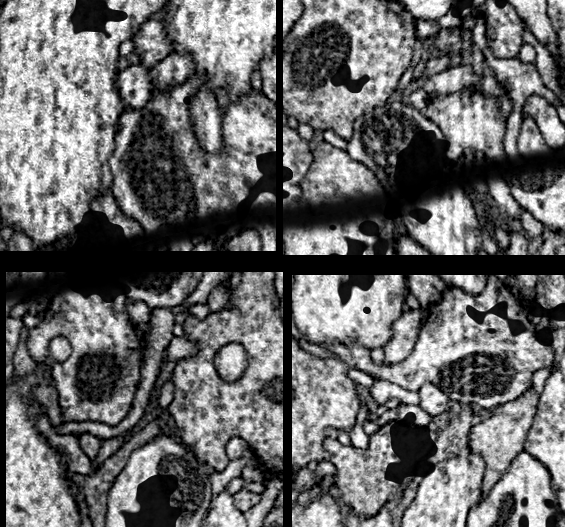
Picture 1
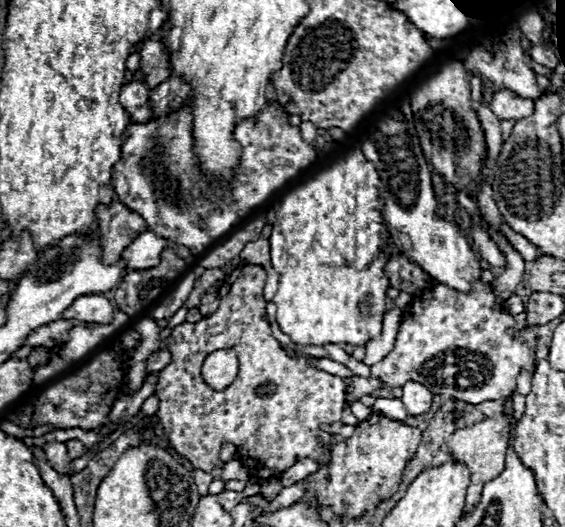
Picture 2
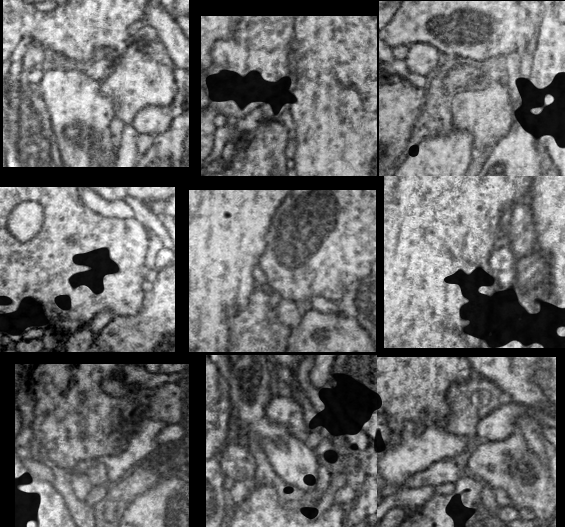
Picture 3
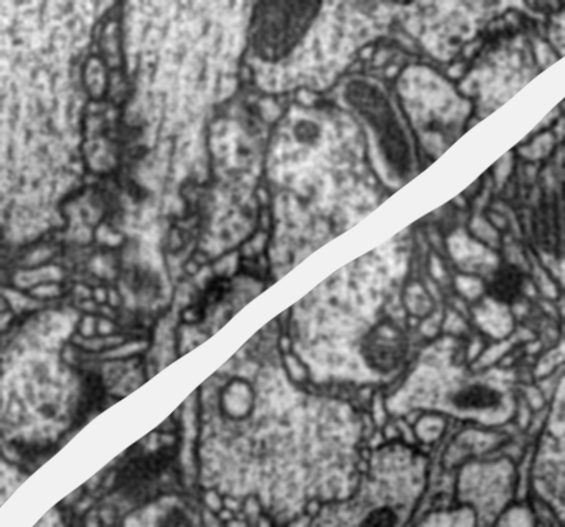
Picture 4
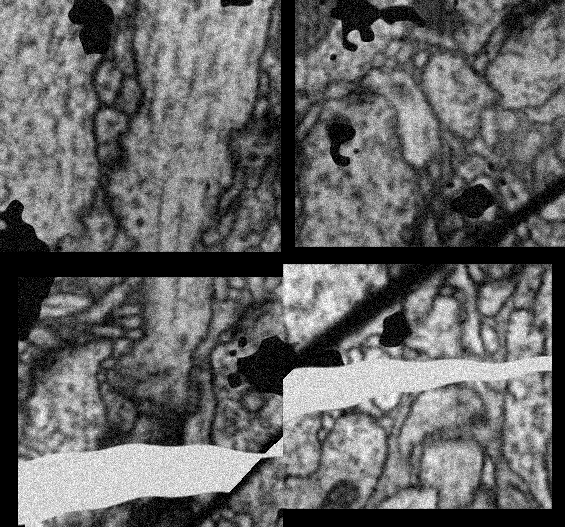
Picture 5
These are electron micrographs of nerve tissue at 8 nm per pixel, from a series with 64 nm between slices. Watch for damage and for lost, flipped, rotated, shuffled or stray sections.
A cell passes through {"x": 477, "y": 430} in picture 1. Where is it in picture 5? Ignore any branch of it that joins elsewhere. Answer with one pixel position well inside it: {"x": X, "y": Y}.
{"x": 454, "y": 468}

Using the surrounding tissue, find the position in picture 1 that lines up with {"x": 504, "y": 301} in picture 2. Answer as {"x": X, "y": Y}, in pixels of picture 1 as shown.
{"x": 518, "y": 310}

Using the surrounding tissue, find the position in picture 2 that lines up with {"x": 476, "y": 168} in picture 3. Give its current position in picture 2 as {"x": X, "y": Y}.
{"x": 469, "y": 512}

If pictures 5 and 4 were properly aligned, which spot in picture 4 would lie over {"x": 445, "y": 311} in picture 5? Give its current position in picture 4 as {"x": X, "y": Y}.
{"x": 494, "y": 381}

